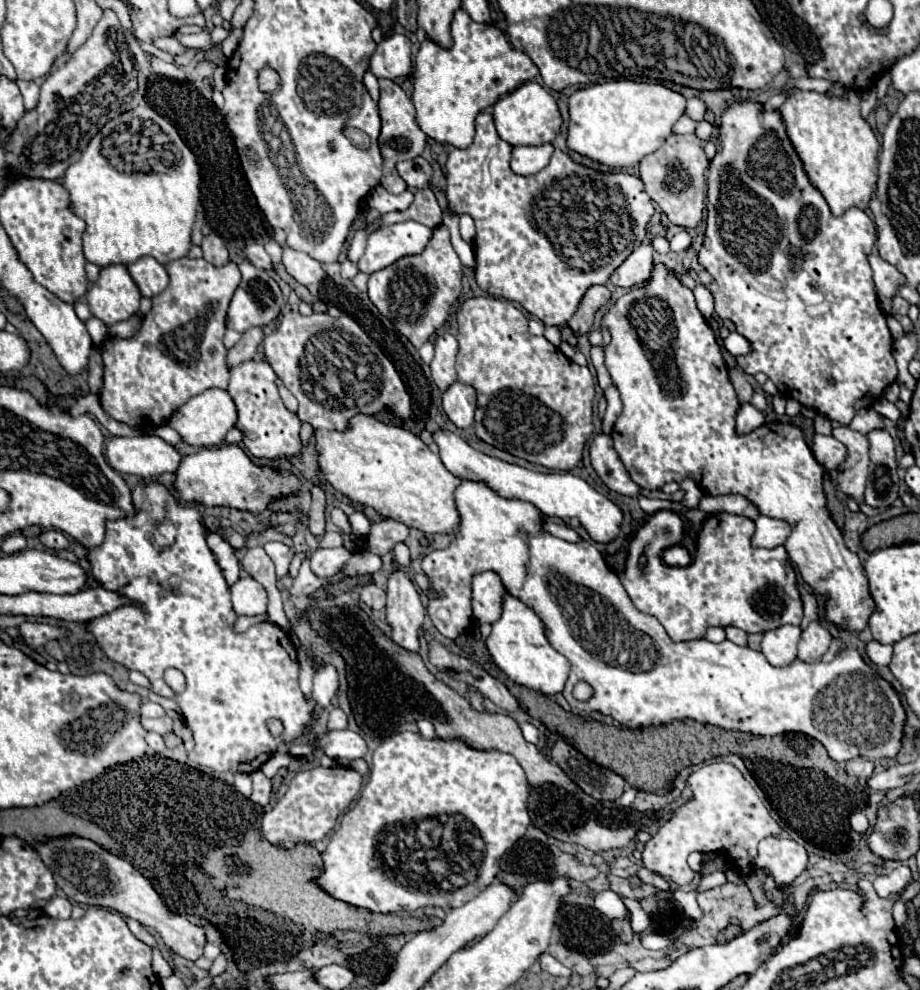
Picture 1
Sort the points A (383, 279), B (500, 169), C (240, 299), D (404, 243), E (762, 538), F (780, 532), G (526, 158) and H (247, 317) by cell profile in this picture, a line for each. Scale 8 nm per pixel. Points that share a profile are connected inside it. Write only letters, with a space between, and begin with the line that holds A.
A
B
C H
D
E F
G

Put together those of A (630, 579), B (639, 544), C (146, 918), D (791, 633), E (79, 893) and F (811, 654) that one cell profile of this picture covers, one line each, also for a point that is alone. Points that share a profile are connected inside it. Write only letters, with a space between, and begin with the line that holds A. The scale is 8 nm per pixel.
A B
C E
D
F

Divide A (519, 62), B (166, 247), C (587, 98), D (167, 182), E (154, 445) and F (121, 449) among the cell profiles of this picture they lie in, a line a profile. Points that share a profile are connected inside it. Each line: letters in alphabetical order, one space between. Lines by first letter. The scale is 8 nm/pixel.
A
B D
C
E F

